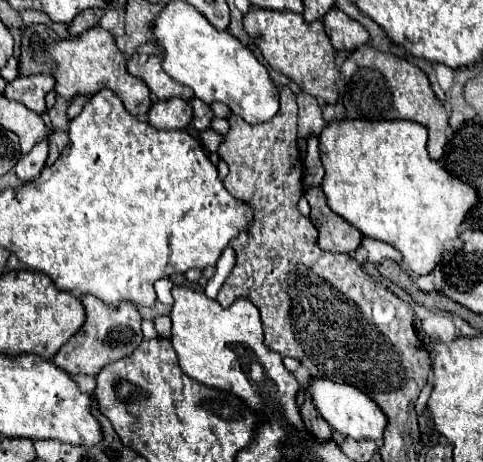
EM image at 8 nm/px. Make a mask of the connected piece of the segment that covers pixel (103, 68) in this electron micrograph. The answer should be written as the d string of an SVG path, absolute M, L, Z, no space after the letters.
M32 24L22 34L22 52L20 52L20 74L18 76L32 76L32 74L48 74L56 78L56 92L70 100L74 94L94 96L102 88L110 84L110 90L118 94L124 102L124 108L132 116L146 116L148 108L152 106L148 86L126 72L126 58L116 48L110 32L96 26L80 34L78 38L62 40L44 24Z

